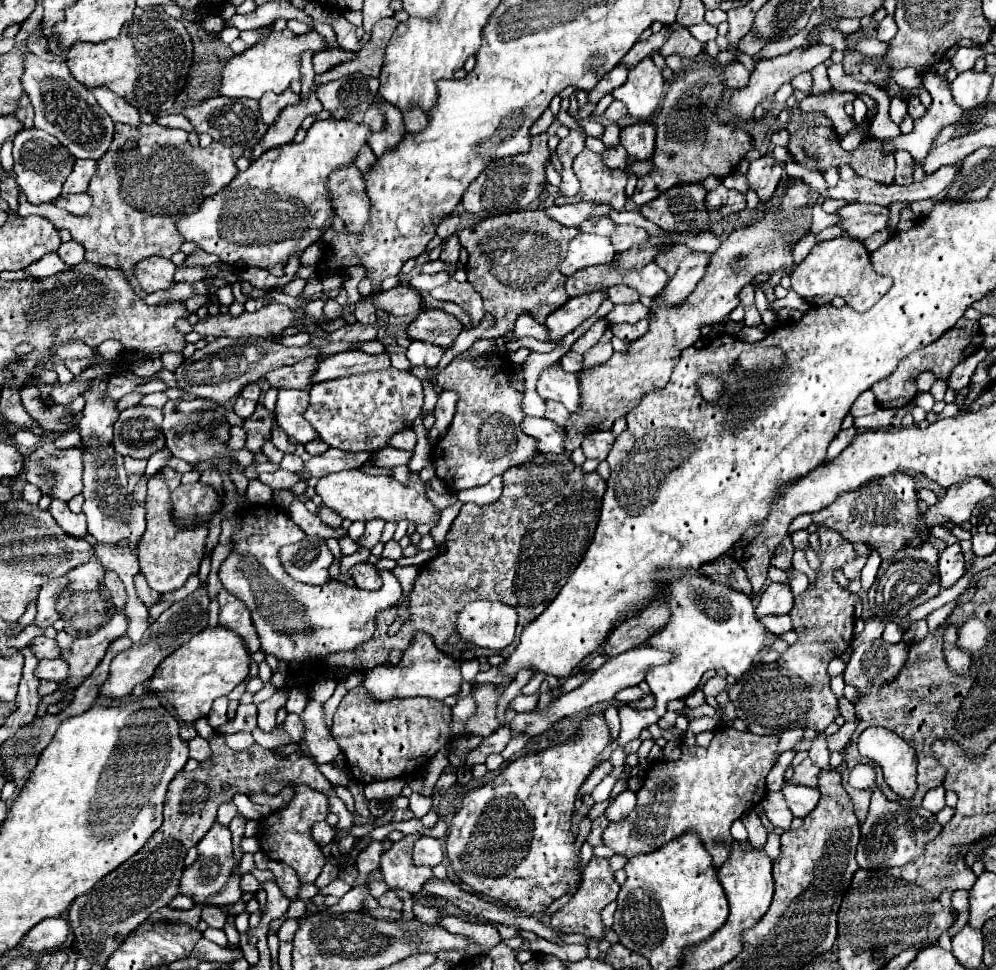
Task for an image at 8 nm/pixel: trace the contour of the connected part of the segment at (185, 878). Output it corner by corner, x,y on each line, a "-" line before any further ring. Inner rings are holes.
219,822
207,832
207,836
197,844
199,856
193,866
187,866
183,870
183,876
179,880
179,894
187,894
193,898
195,904
207,902
213,894
217,894
229,880
233,868
235,868
235,856
233,856
233,846
231,846
231,832
229,828
223,828

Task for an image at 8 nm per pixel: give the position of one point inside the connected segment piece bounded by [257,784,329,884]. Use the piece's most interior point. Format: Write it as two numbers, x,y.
285,835

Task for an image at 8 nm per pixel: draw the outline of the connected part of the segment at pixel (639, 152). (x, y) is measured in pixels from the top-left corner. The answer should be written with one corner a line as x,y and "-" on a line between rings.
637,122
633,126
621,128
621,146
629,156
637,158
637,162
651,160
655,152
655,128
649,122

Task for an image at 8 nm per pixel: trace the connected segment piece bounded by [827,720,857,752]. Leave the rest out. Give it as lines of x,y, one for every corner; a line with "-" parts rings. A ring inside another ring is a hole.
857,720
855,722
845,722
833,736
827,736
829,752
841,752
849,744
851,734
855,732
855,728
857,728

